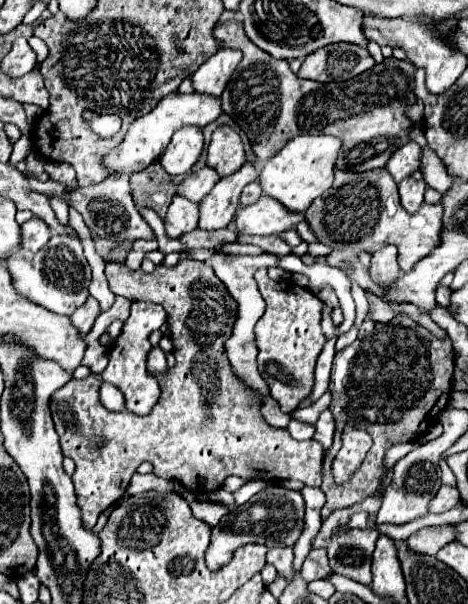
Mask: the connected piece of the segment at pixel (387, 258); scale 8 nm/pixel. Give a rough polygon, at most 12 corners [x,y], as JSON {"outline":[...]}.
{"outline":[[386,245],[372,255],[370,277],[390,285],[402,275],[396,247]]}

